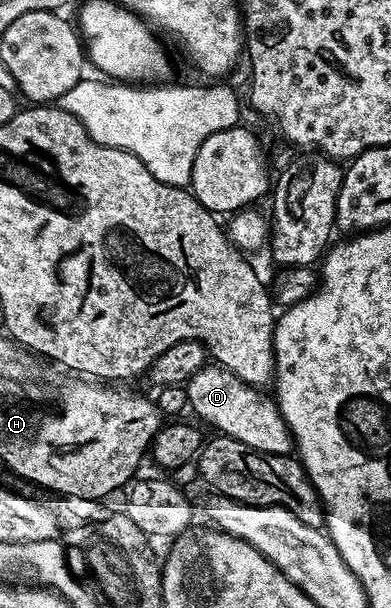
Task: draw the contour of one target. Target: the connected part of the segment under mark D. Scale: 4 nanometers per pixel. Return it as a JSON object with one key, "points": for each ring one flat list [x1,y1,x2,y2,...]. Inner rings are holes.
{"points":[[219,365,204,366,188,380,186,388,187,406,201,419,201,424,209,423,210,426,217,427,215,430,219,434,242,441,242,445,250,445,250,449,275,455,287,455,293,450,292,435,280,408,276,406,275,398,261,388,252,387]]}

